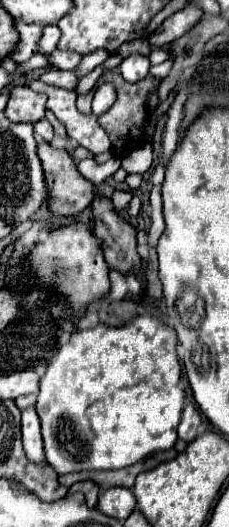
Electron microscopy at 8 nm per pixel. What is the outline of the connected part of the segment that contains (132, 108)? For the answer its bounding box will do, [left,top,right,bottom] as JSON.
[97,71,159,155]

